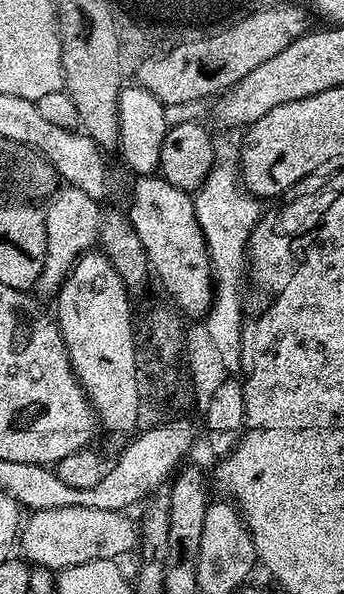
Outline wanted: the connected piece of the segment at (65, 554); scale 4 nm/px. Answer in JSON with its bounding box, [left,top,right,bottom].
[17,507,141,571]

